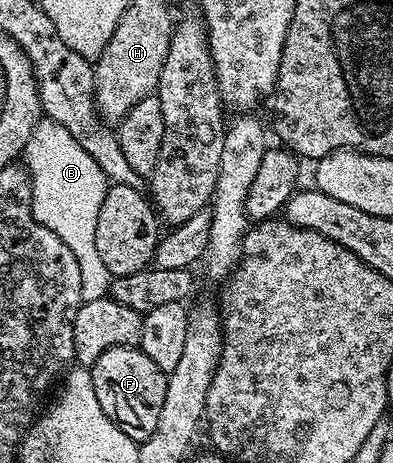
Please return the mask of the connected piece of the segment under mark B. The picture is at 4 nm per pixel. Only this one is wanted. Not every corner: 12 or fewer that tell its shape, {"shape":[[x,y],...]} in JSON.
{"shape":[[42,117],[22,163],[34,217],[66,241],[84,302],[114,277],[94,229],[110,181]]}

